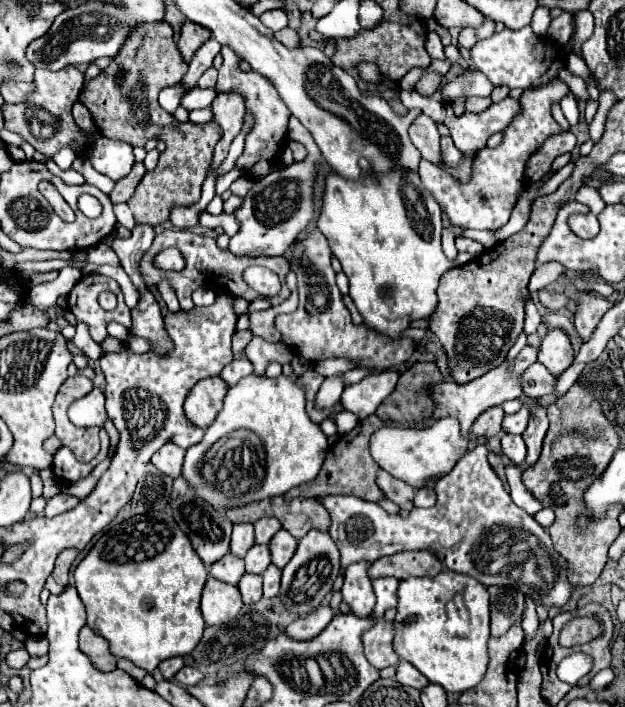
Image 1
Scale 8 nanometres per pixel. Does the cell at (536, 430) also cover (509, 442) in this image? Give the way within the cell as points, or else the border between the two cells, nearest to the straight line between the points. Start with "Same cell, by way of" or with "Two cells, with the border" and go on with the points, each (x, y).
Two cells, with the border (522, 436), (527, 447), (527, 455), (525, 458), (524, 465)

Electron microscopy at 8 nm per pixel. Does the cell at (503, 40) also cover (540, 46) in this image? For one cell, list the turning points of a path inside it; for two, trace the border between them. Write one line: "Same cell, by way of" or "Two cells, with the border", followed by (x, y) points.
Same cell, by way of (506, 45)

